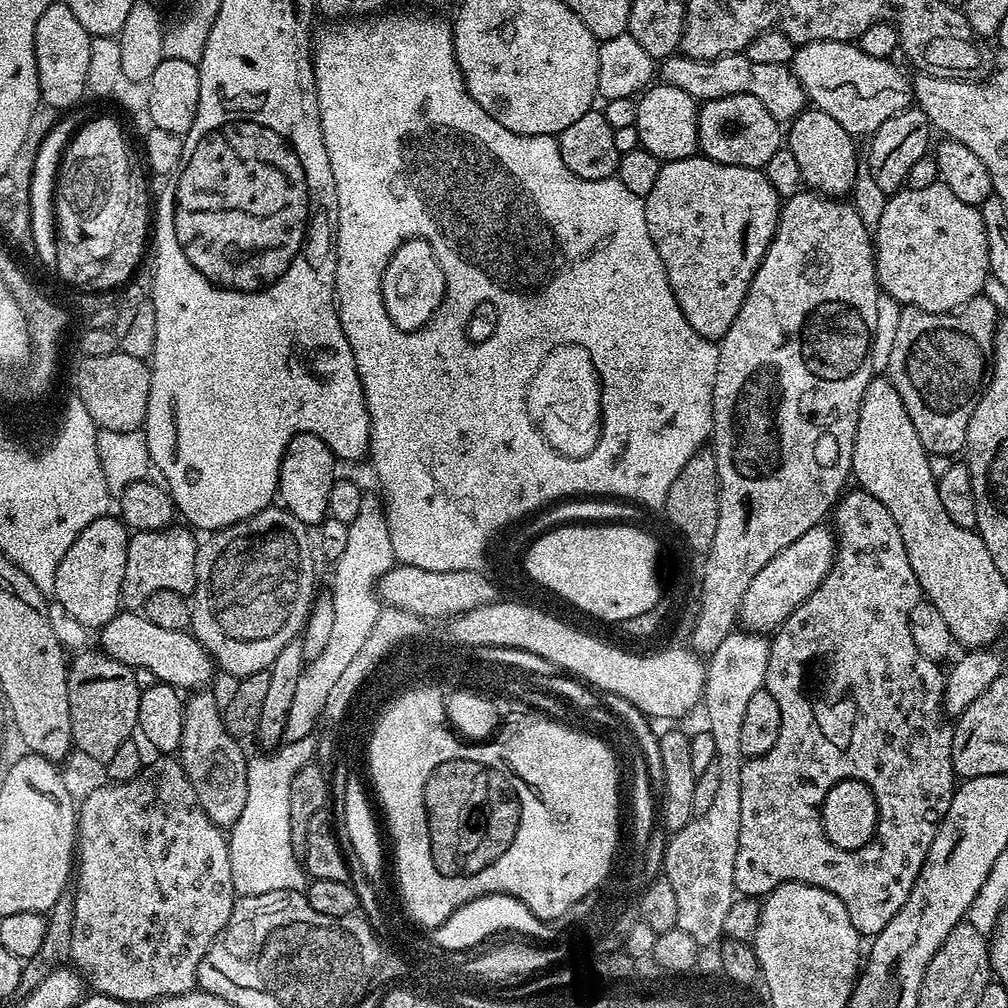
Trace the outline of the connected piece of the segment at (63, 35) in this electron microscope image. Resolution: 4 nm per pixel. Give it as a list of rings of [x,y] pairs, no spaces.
[[[54,2],[38,18],[38,30],[34,34],[36,47],[36,65],[38,66],[38,86],[40,99],[52,108],[72,110],[79,100],[88,92],[86,73],[90,70],[90,42],[92,37],[82,30],[78,18],[74,18],[74,10],[70,10],[67,2]]]

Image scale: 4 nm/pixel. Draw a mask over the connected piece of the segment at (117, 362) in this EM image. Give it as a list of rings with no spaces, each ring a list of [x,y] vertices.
[[[117,350],[102,358],[85,356],[76,368],[75,395],[86,406],[90,418],[94,418],[97,429],[135,432],[143,429],[150,402],[151,367],[130,354]]]

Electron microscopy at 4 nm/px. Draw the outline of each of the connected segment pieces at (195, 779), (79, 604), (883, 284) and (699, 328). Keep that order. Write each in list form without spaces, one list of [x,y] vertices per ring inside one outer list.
[[[196,690],[187,697],[184,706],[184,721],[182,722],[182,742],[178,749],[179,759],[184,765],[184,772],[194,786],[194,794],[206,810],[208,817],[219,826],[221,830],[231,829],[232,823],[242,814],[242,806],[246,804],[246,774],[248,773],[249,757],[244,756],[240,749],[241,741],[231,736],[224,725],[224,713],[221,705],[216,705],[214,697],[208,690]]]
[[[109,514],[90,522],[74,546],[66,550],[66,558],[58,562],[58,574],[54,578],[54,600],[64,607],[72,620],[84,628],[99,630],[121,612],[122,578],[126,575],[126,550],[129,529],[123,520]]]
[[[934,183],[922,190],[914,190],[903,187],[898,192],[888,196],[886,206],[882,210],[882,218],[878,218],[878,226],[874,229],[874,251],[876,253],[876,279],[882,289],[883,295],[892,296],[901,304],[909,308],[921,308],[927,312],[954,312],[966,302],[970,302],[976,296],[985,291],[984,283],[990,280],[990,254],[988,253],[988,239],[986,238],[986,226],[982,222],[982,214],[979,207],[974,204],[962,202],[950,191],[950,186],[942,183]]]
[[[703,154],[687,156],[681,160],[669,160],[661,163],[660,169],[658,170],[658,178],[654,181],[654,187],[651,188],[650,194],[644,197],[646,230],[650,230],[650,238],[658,250],[658,254],[662,258],[662,266],[666,270],[668,285],[670,286],[670,290],[674,290],[674,298],[678,302],[682,314],[686,314],[686,322],[690,322],[690,326],[694,326],[696,333],[704,337],[704,339],[713,342],[719,341],[726,334],[726,330],[730,330],[734,318],[738,318],[738,310],[746,298],[750,282],[754,278],[754,274],[758,270],[758,266],[762,262],[766,250],[770,246],[770,242],[776,236],[776,227],[780,221],[781,207],[781,196],[774,190],[774,186],[770,186],[770,182],[759,168],[719,164],[713,160],[709,160],[708,157]]]

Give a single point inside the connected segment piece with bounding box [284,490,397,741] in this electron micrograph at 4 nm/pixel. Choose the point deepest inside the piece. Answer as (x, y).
(368, 556)

